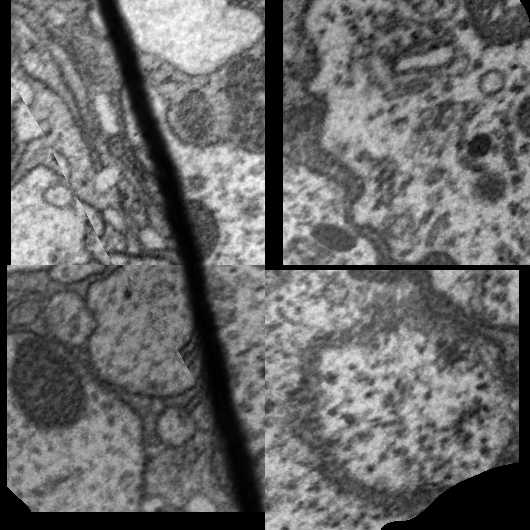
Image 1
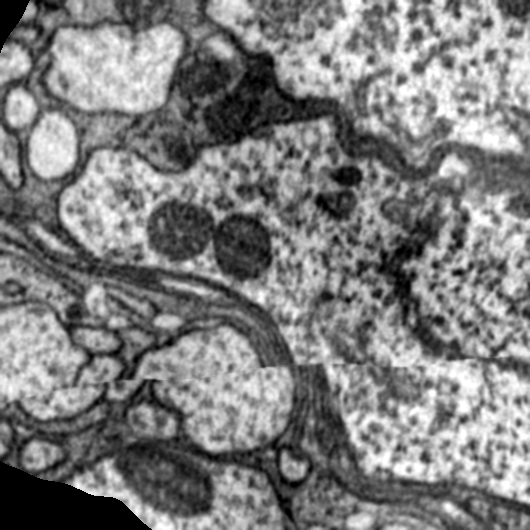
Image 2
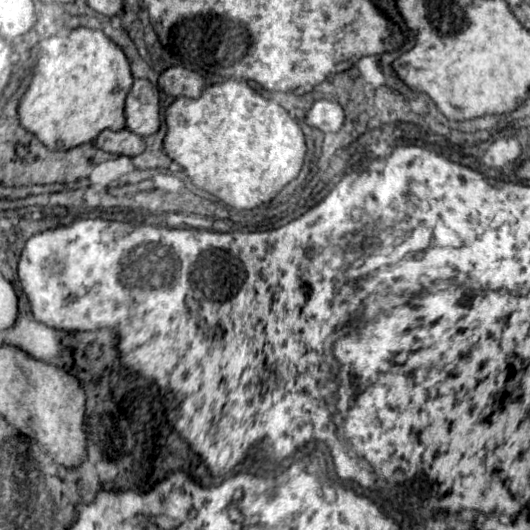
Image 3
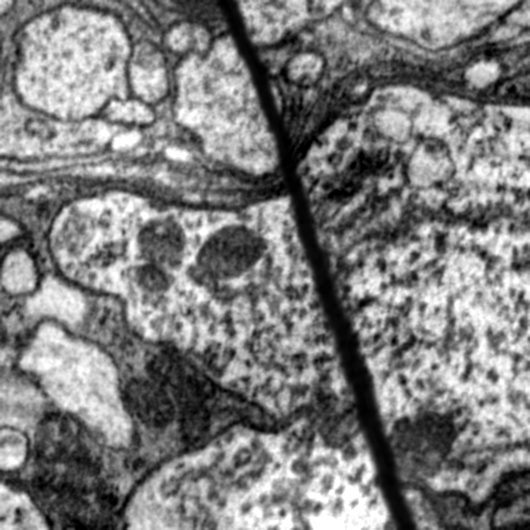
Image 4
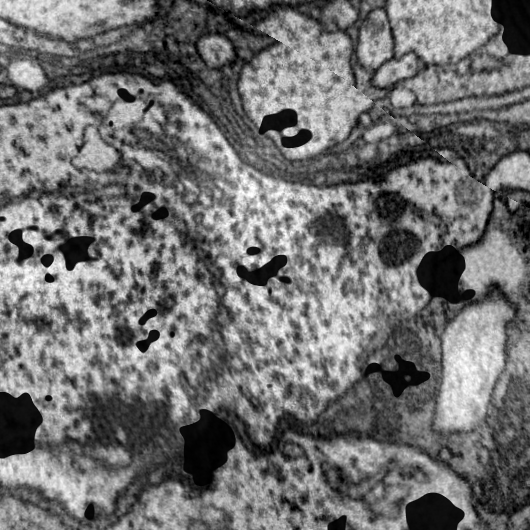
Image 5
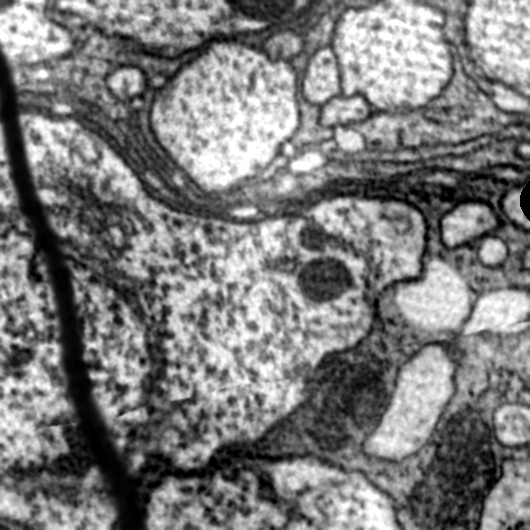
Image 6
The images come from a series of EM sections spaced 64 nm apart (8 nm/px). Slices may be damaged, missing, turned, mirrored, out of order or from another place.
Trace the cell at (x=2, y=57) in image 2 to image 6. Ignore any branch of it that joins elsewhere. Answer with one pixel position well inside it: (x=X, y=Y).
(x=499, y=312)

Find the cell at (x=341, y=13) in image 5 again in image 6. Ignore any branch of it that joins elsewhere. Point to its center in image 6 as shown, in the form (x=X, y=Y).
(x=282, y=45)

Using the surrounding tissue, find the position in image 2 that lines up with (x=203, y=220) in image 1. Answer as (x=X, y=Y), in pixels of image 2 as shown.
(x=248, y=229)

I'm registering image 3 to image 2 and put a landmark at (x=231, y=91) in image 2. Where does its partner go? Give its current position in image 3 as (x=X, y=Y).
(x=130, y=433)

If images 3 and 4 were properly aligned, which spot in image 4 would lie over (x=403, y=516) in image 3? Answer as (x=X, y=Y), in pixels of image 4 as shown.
(x=420, y=461)

